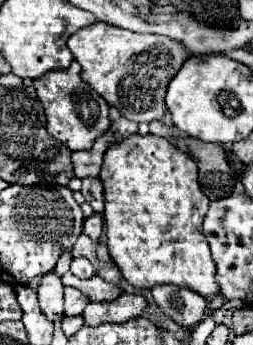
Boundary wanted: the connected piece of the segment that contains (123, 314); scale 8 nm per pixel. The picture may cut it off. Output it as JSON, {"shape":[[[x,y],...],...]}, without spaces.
{"shape":[[[123,293],[115,301],[109,301],[109,303],[89,303],[83,311],[83,317],[85,317],[85,325],[123,323],[123,321],[143,315],[145,309],[147,309],[145,297]]]}

